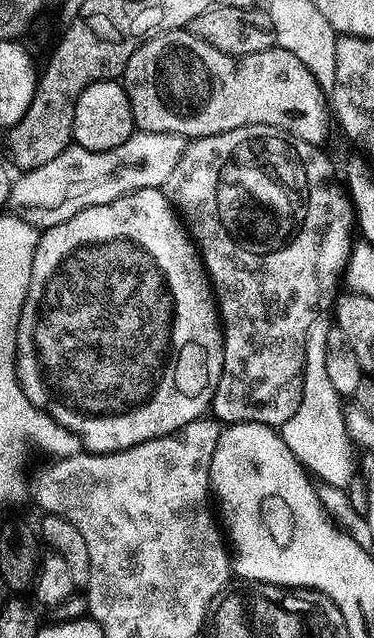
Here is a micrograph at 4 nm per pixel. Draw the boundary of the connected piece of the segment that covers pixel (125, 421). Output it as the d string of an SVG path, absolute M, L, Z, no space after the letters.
M160 188L128 192L114 202L90 206L74 214L74 218L66 218L66 222L40 232L28 297L22 308L16 335L16 371L20 377L20 388L28 400L36 408L53 416L63 428L68 428L79 436L88 452L121 452L147 440L169 436L182 426L201 419L209 411L216 393L223 361L224 333L216 306L216 293L212 291L212 281L208 278L208 271L204 269L204 262L196 245L192 243L184 221Z

